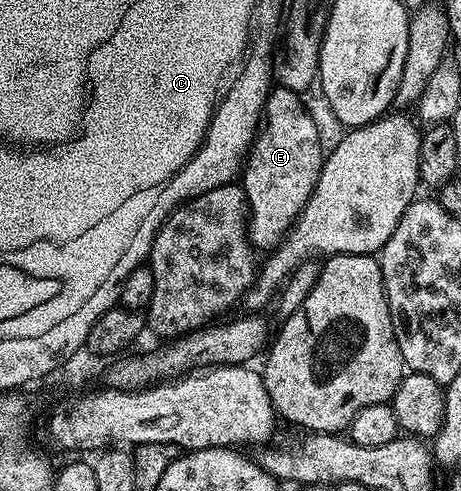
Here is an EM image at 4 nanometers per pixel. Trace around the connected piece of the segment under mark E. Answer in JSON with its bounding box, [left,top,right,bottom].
[241,86,325,252]

